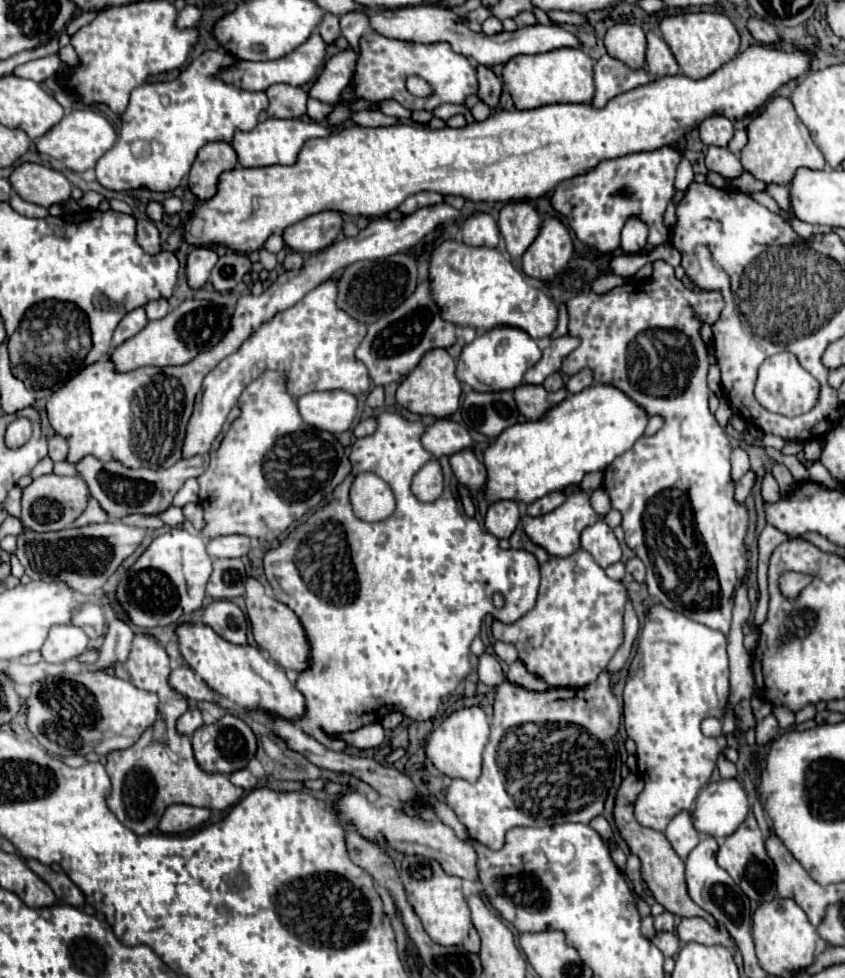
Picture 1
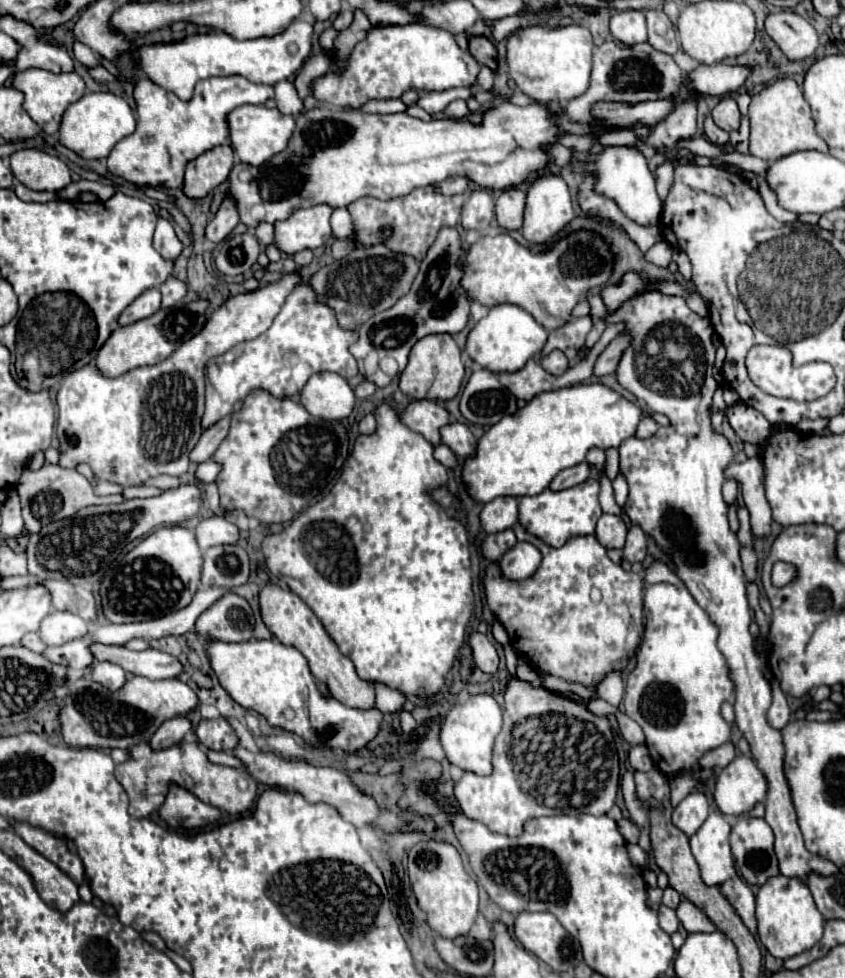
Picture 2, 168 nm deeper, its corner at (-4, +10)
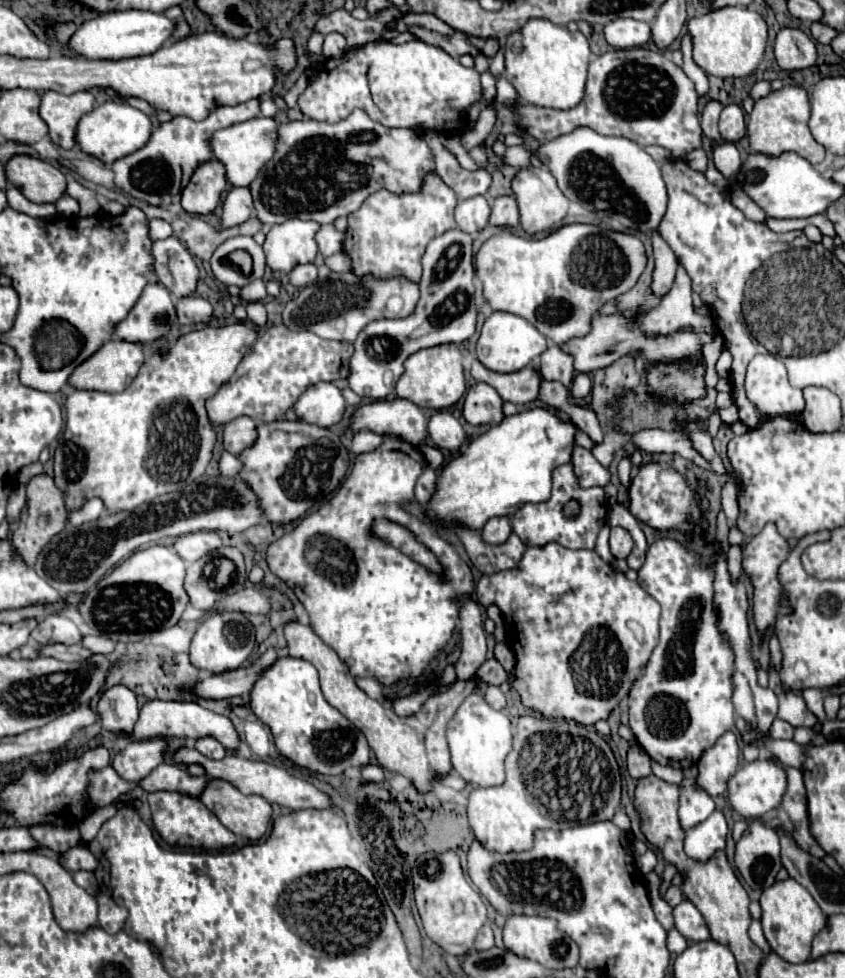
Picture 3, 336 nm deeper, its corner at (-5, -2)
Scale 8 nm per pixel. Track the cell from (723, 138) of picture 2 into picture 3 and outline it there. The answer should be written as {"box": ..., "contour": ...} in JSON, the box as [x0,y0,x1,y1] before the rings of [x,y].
{"box":[702,100,722,142],"contour":[[[708,100],[704,112],[702,112],[702,130],[708,138],[712,138],[714,142],[720,142],[720,134],[718,134],[718,116],[722,112],[722,104],[718,100]]]}

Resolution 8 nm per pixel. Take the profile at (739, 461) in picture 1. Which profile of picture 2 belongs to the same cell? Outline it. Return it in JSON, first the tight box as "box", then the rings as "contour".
{"box":[723,478,739,504],"contour":[[[731,478],[731,480],[727,480],[727,482],[723,484],[723,498],[725,498],[727,504],[733,504],[733,502],[735,502],[737,492],[739,492],[739,484],[737,484],[737,480]]]}

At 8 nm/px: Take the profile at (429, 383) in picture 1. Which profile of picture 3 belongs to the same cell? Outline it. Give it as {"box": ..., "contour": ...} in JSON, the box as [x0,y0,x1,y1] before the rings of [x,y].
{"box":[396,344,466,410],"contour":[[[440,344],[432,348],[422,348],[410,354],[404,362],[404,374],[396,382],[396,394],[414,402],[420,408],[442,410],[456,404],[466,392],[466,380],[462,370],[462,354],[456,344]]]}

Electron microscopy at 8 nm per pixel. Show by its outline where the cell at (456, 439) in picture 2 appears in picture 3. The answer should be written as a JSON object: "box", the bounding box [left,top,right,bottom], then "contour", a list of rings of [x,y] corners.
{"box":[428,410,466,450],"contour":[[[444,410],[436,412],[428,420],[428,436],[434,442],[434,446],[446,448],[446,450],[460,450],[466,438],[460,422],[450,412],[444,412]]]}

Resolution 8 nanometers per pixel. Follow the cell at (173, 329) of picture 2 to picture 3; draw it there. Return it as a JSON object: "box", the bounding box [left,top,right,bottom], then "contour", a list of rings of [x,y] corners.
{"box":[68,340,148,392],"contour":[[[108,340],[104,342],[86,362],[74,368],[74,372],[68,378],[70,386],[76,386],[80,390],[100,390],[100,392],[122,392],[130,386],[130,382],[136,378],[136,372],[140,370],[148,348],[142,344],[122,342],[122,340]]]}

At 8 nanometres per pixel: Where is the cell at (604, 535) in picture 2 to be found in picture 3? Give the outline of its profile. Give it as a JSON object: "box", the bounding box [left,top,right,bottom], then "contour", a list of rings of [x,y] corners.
{"box":[610,528,634,558],"contour":[[[612,528],[610,532],[610,550],[616,558],[626,558],[630,554],[630,550],[634,548],[634,540],[630,536],[628,530],[624,528]]]}

